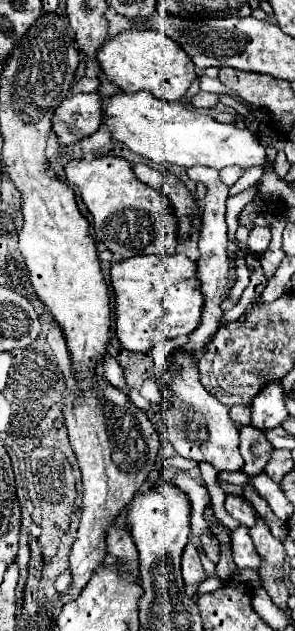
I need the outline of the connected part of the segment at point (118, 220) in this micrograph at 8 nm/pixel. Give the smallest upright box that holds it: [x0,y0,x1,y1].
[65,155,177,259]

